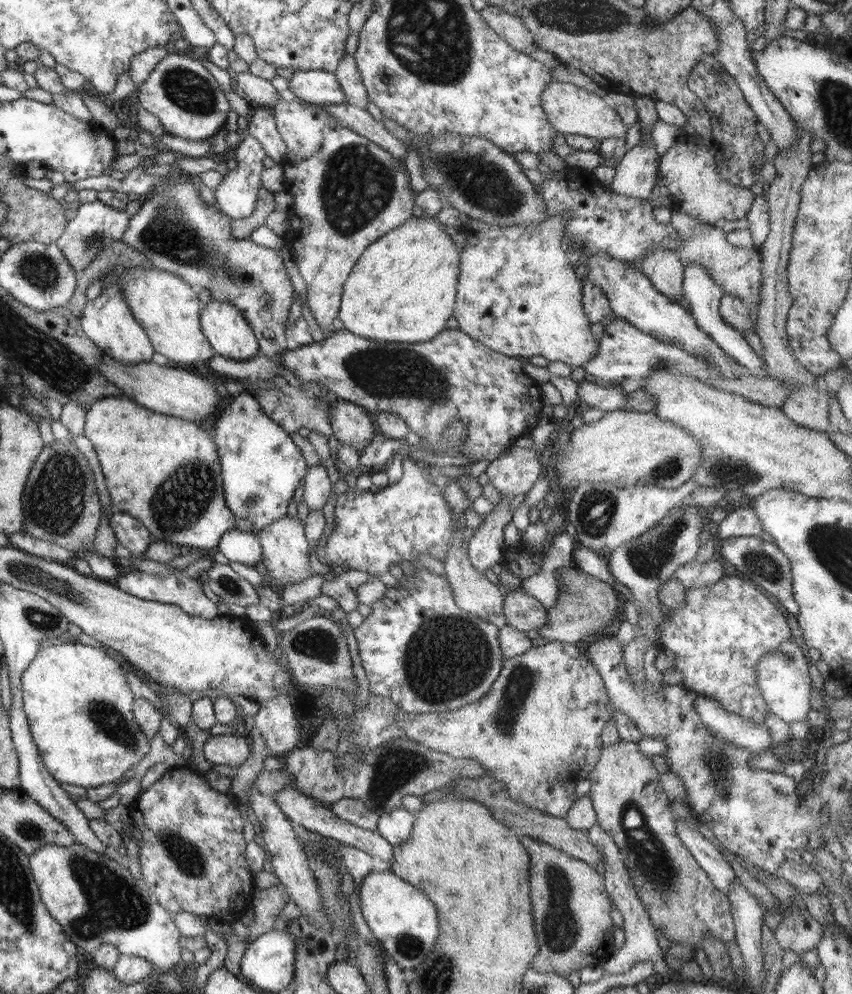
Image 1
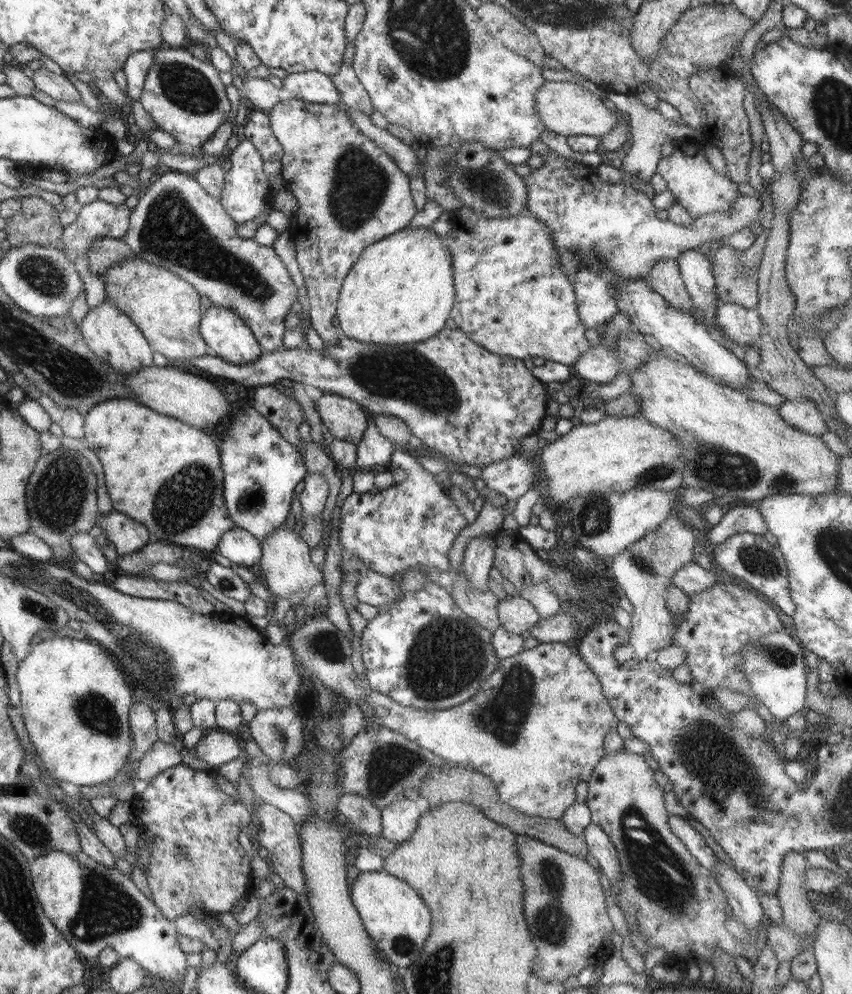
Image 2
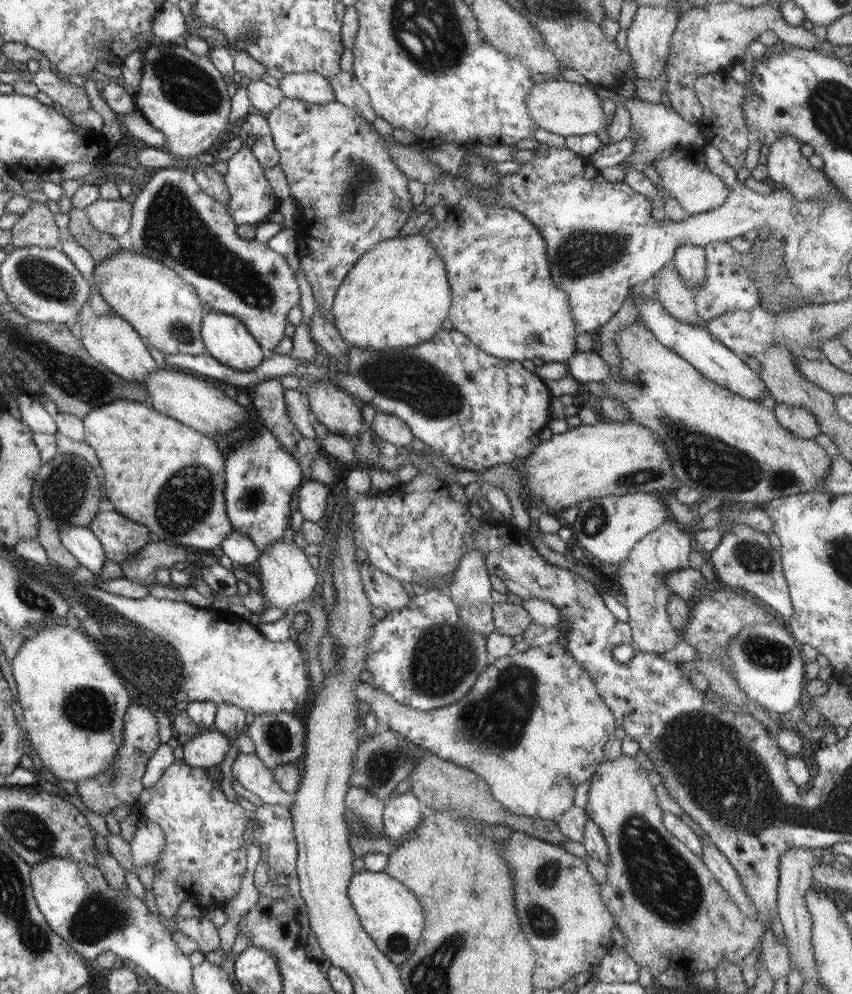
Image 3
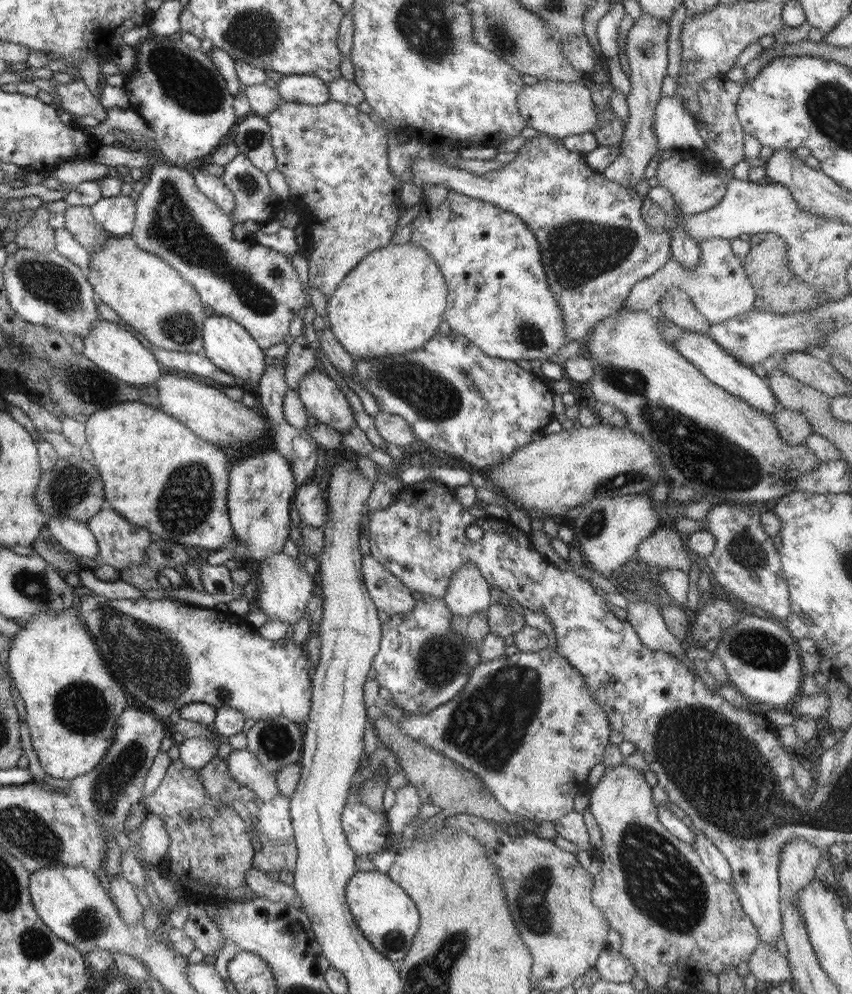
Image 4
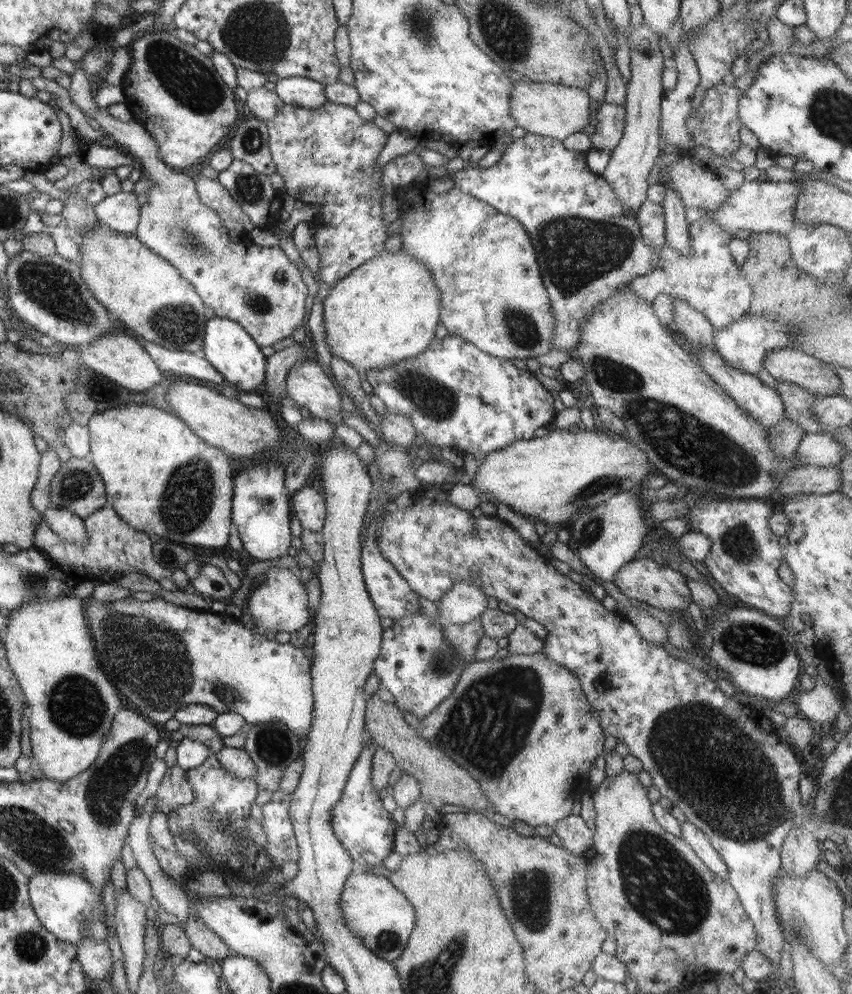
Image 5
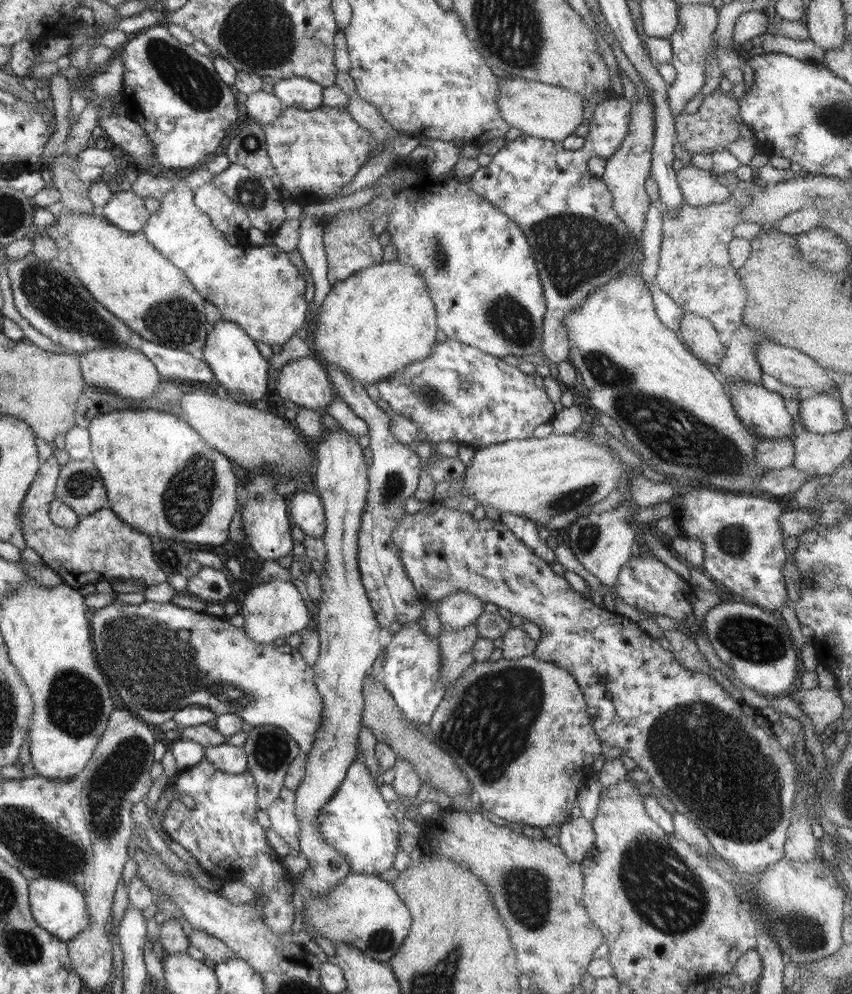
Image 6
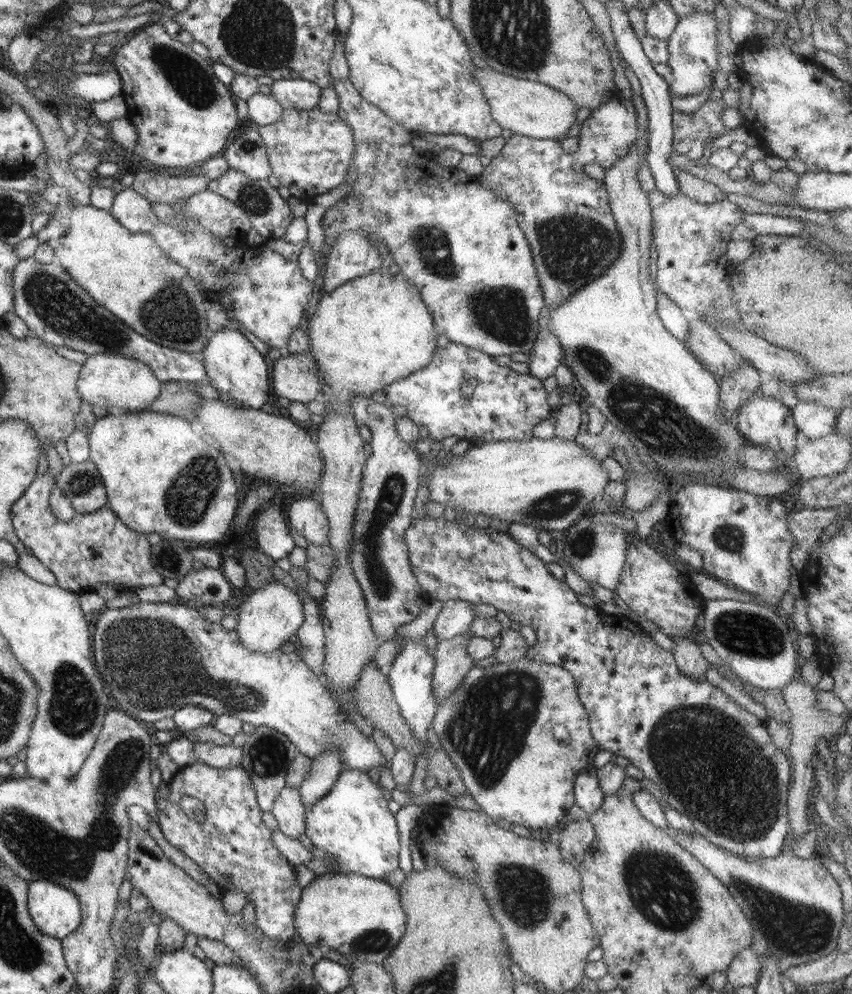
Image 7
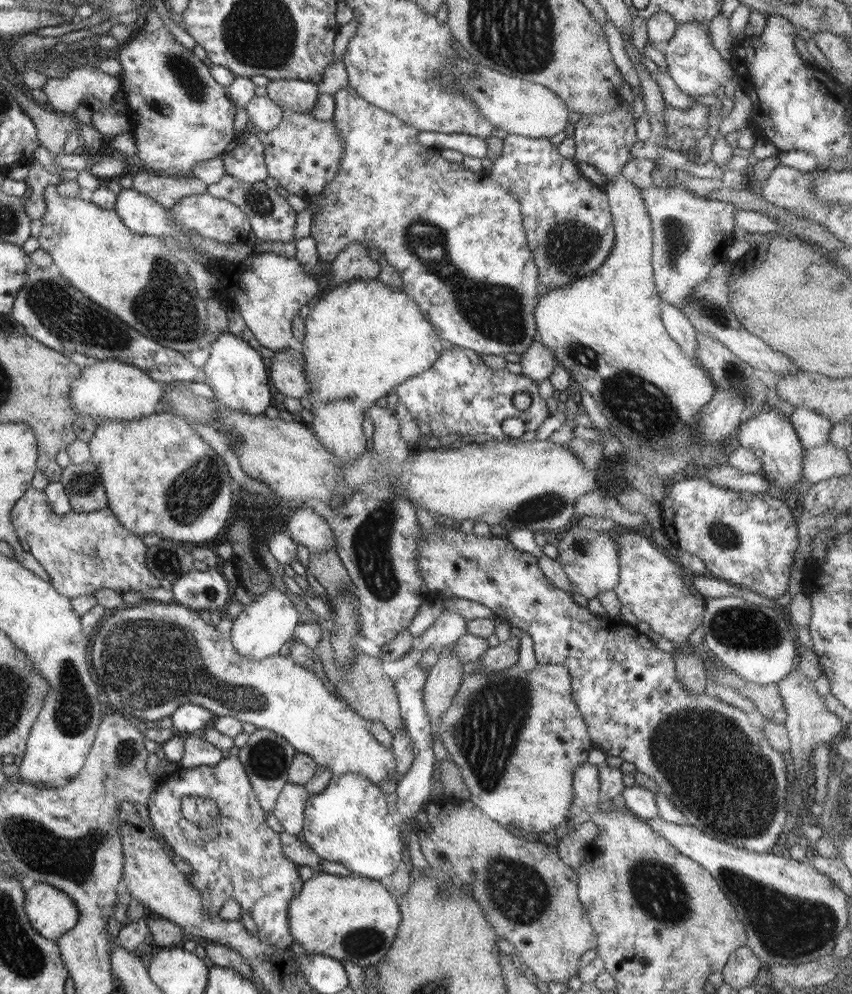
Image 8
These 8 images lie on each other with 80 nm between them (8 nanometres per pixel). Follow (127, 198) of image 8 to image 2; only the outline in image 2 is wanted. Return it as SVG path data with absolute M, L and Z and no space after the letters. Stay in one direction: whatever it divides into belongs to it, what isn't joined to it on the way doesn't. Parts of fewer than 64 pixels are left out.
M98 199L90 204L77 206L76 209L77 219L65 228L64 246L61 247L72 260L75 260L78 255L86 255L96 237L109 236L122 239L128 232L131 210L128 209L126 203L112 204Z

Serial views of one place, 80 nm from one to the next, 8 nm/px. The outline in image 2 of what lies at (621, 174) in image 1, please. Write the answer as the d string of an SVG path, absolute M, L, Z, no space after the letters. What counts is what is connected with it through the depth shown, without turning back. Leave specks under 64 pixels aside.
M609 91L607 94L607 98L616 106L615 110L620 109L623 112L628 112L628 114L630 115L629 128L632 132L632 145L630 146L630 149L627 150L625 157L623 158L623 162L622 162L622 166L624 167L624 170L622 171L623 179L621 180L620 183L622 183L623 185L628 185L629 187L634 187L636 189L635 185L631 186L630 184L626 183L626 181L628 179L628 177L626 175L638 176L638 178L641 178L642 180L650 181L651 176L657 173L658 164L662 158L661 157L661 148L665 142L668 142L669 140L674 141L674 140L686 140L686 138L698 138L698 136L700 136L702 134L701 130L698 130L698 129L692 128L691 126L688 126L684 121L670 120L669 118L666 118L666 116L664 116L658 109L648 108L648 106L646 106L646 104L642 104L642 102L640 100L638 100L638 98L635 96L635 94L628 95L628 94L618 93L615 91Z

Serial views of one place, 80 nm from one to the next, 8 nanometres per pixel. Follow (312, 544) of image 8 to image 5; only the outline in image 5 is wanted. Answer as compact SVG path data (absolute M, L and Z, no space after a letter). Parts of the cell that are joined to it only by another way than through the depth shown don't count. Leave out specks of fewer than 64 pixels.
M301 488L291 495L292 515L298 518L303 529L321 533L326 520L325 499L314 488Z

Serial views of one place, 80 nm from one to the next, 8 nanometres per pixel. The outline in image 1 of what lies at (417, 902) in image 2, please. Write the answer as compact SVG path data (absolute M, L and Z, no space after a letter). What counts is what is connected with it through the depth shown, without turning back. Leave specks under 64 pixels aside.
M372 871L359 884L357 893L362 916L382 950L388 952L402 969L416 968L422 964L439 932L434 903L419 888L390 871Z

